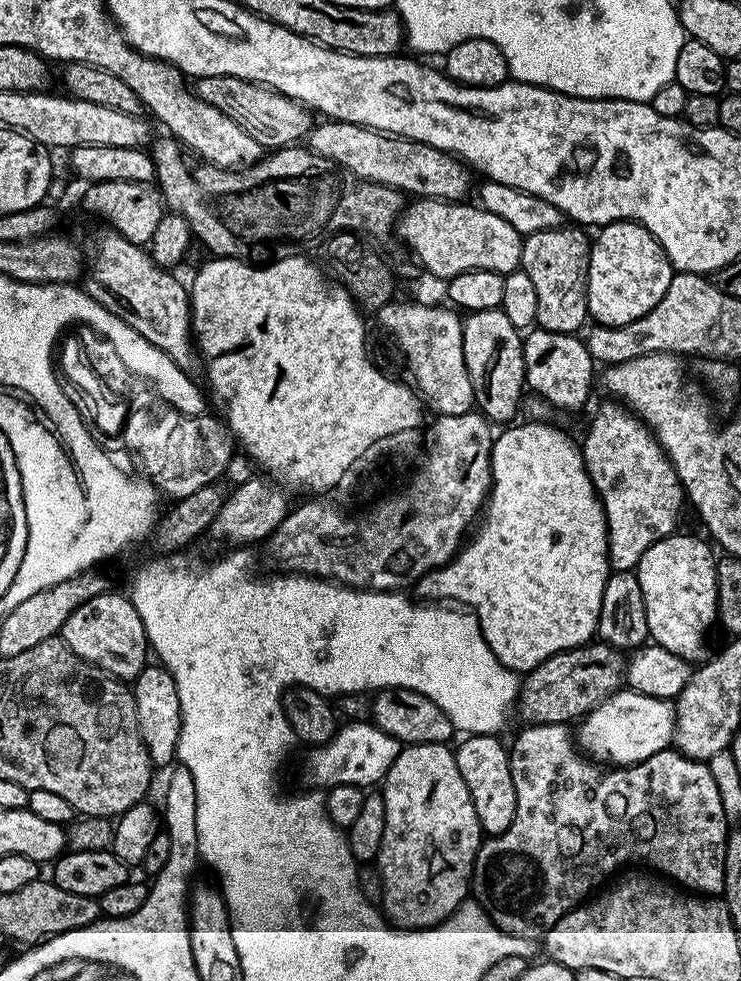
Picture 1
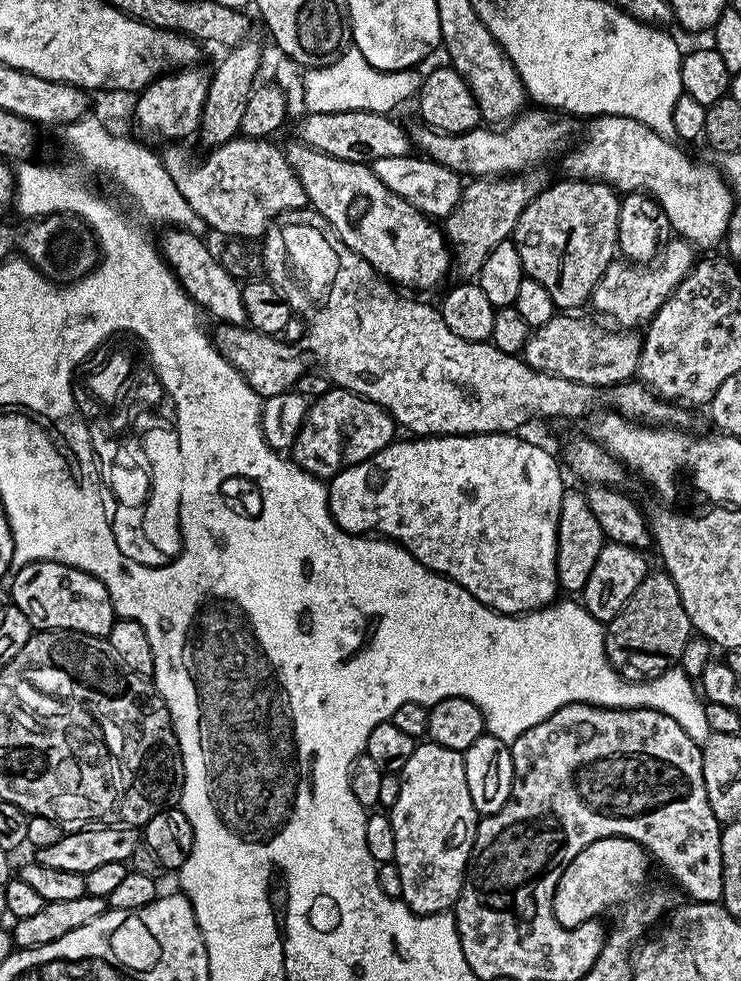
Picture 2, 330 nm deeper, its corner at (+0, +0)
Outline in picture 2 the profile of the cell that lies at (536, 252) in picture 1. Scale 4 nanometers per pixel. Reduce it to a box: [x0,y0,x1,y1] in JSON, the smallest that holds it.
[510,179,621,310]

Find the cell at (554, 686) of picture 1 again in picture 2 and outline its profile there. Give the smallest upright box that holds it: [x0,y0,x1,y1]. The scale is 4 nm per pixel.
[604,570,694,678]

